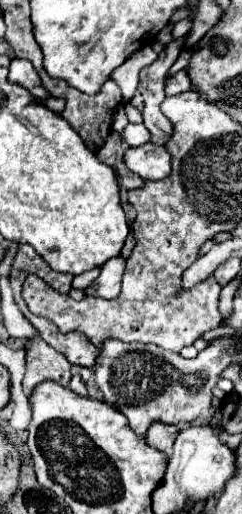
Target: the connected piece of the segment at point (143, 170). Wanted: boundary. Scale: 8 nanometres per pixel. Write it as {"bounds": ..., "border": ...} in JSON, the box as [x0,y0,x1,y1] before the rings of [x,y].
{"bounds":[124,144,170,180],"border":[[[142,144],[124,152],[124,164],[130,172],[144,180],[162,180],[170,174],[170,154],[164,146]]]}

